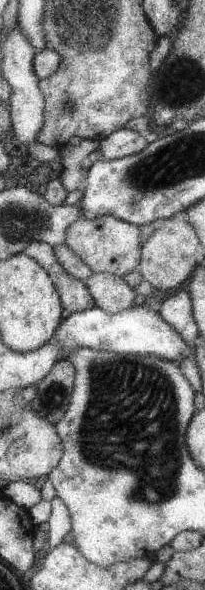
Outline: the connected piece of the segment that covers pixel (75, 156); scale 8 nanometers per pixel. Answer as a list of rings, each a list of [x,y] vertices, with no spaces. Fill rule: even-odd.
[[[81,140],[79,145],[71,146],[68,143],[58,148],[58,161],[62,172],[59,175],[61,185],[67,193],[75,191],[81,175],[81,159],[90,154],[99,145],[99,140]]]

